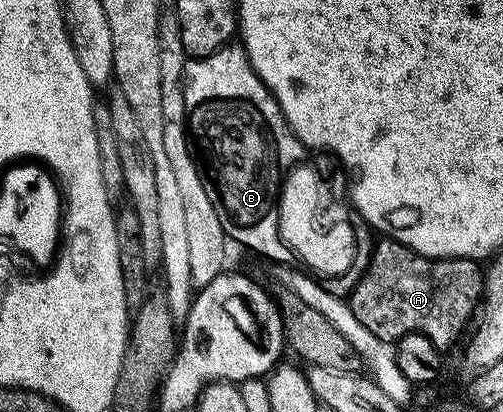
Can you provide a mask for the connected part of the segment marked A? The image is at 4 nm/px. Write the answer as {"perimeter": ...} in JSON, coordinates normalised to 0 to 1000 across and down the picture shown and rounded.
{"perimeter":[[[755,575],[744,590],[732,648],[710,680],[694,716],[702,767],[757,828],[779,835],[809,811],[841,811],[861,837],[887,845],[913,820],[920,789],[946,760],[960,709],[954,638],[940,626],[855,626],[815,607],[783,578]]]}

